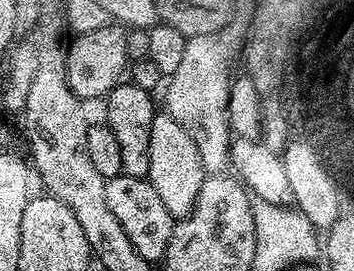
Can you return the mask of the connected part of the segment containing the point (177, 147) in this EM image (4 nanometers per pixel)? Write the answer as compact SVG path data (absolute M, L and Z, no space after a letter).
M157 112L151 124L151 164L147 175L149 182L159 192L159 200L174 220L188 218L193 213L195 202L199 200L199 188L203 188L207 171L199 156L199 148L195 148L195 140L187 132L187 128L168 112Z

